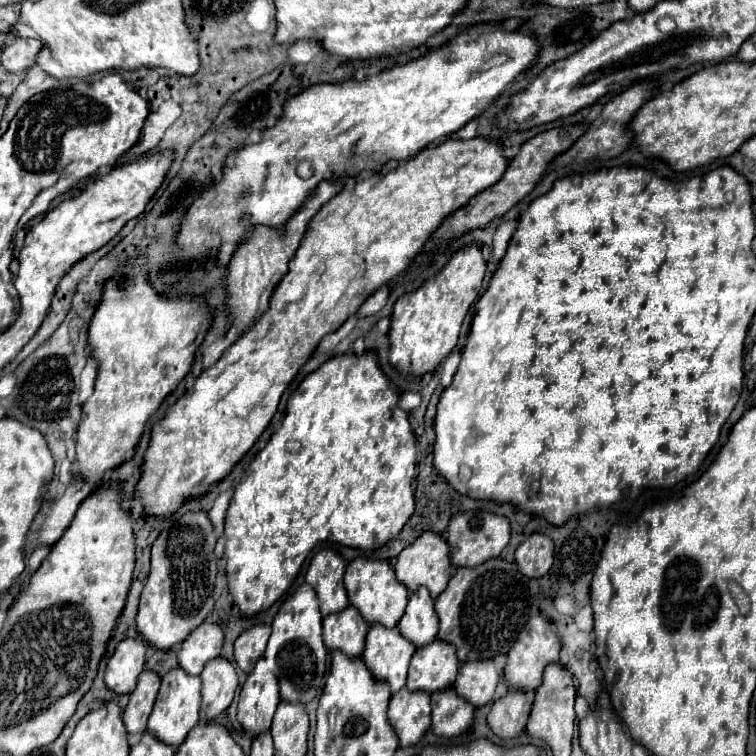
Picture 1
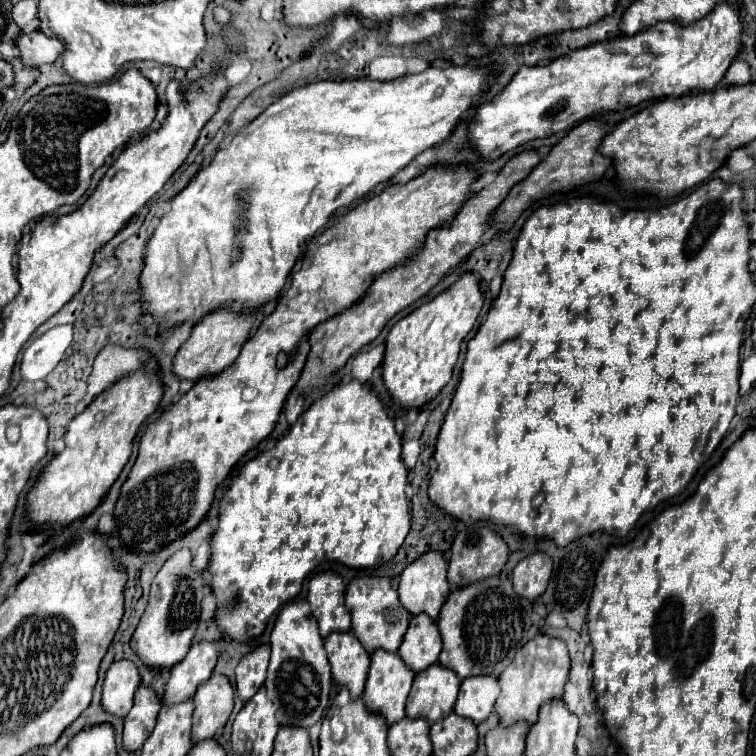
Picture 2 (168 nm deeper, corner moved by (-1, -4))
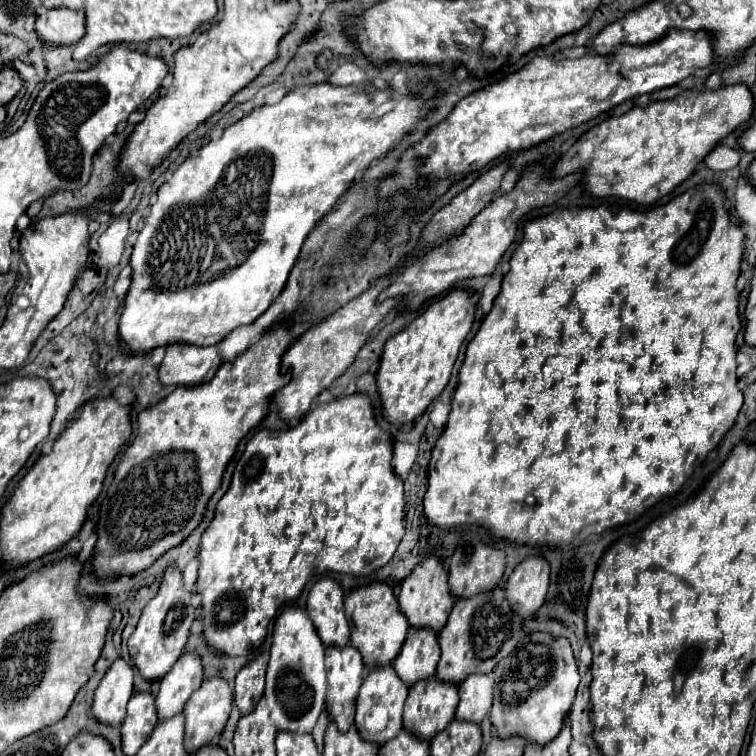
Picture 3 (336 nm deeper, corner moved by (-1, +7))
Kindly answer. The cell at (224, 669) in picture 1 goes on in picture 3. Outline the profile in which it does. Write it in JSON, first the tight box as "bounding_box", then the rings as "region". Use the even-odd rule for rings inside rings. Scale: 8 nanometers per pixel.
{"bounding_box":[185,677,233,753],"region":[[[211,677],[185,703],[185,749],[195,753],[223,731],[233,705],[233,691],[223,677]]]}

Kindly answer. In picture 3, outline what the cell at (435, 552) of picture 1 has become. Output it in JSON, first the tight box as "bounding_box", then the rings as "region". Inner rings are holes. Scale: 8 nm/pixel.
{"bounding_box":[399,557,455,631],"region":[[[427,557],[421,563],[417,563],[415,569],[401,583],[399,605],[413,627],[433,627],[435,631],[439,631],[441,625],[445,625],[445,617],[449,617],[449,609],[453,607],[453,601],[455,595],[449,589],[447,571],[439,557]]]}

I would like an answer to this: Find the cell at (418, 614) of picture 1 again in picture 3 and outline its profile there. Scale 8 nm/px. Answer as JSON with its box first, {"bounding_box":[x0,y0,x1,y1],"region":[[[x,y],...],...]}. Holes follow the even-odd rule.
{"bounding_box":[393,627,439,685],"region":[[[411,627],[409,635],[399,651],[399,655],[393,661],[393,667],[397,669],[397,675],[403,677],[403,681],[407,685],[413,685],[425,677],[435,675],[437,669],[437,661],[439,661],[439,641],[437,641],[437,633],[431,627]]]}

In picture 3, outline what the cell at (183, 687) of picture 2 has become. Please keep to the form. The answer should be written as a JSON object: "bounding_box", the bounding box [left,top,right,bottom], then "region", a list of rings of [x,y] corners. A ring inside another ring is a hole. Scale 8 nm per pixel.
{"bounding_box":[155,653,203,719],"region":[[[183,653],[173,669],[161,679],[159,693],[155,697],[155,707],[159,719],[169,719],[183,711],[183,705],[191,693],[203,681],[203,659],[197,653]]]}

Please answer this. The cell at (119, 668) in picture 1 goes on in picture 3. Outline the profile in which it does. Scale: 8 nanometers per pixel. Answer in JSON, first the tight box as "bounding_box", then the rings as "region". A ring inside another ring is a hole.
{"bounding_box":[93,659,133,725],"region":[[[115,659],[99,687],[95,689],[93,715],[109,725],[125,719],[125,705],[133,695],[133,667],[125,659]]]}

